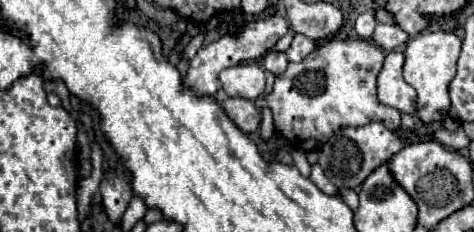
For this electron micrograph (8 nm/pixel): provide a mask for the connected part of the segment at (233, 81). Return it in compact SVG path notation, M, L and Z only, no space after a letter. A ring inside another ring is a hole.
M242 63L220 73L222 89L228 97L256 101L264 93L264 71L258 63Z

